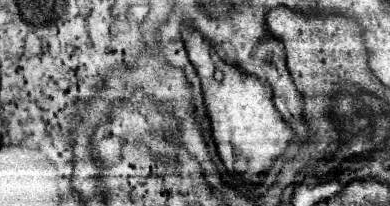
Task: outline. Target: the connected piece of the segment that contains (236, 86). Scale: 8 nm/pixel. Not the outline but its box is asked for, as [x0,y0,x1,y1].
[181,23,295,185]

